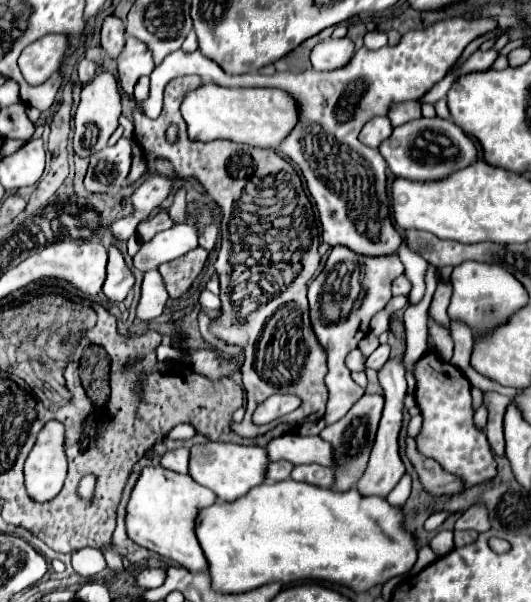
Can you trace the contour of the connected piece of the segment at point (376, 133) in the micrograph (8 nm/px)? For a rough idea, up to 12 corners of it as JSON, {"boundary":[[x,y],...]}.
{"boundary":[[386,115],[372,117],[360,131],[360,141],[378,147],[392,135]]}

